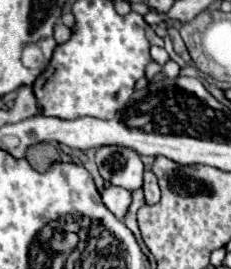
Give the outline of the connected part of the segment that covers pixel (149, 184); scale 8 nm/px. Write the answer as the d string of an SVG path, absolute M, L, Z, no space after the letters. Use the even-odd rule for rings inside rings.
M145 171L145 181L143 181L143 193L145 193L145 203L155 205L159 201L159 185L157 177L151 171Z

